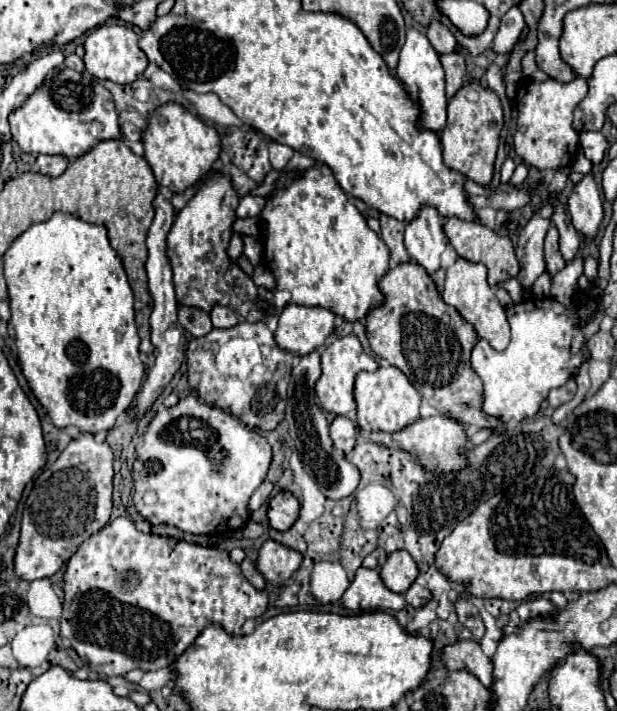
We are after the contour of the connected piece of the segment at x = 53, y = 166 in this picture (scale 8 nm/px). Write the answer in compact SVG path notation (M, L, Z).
M41 154L41 156L37 156L37 162L35 164L37 164L37 170L41 174L55 178L55 176L61 176L65 172L69 160L63 158L63 156L43 156Z

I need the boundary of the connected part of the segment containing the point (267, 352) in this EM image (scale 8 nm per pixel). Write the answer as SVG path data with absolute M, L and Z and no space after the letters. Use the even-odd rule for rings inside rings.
M239 322L237 326L227 328L227 330L213 328L207 336L193 338L189 342L185 358L187 358L189 386L199 392L199 398L205 404L211 404L211 406L217 406L217 408L221 408L225 412L231 412L245 426L257 428L257 430L273 430L283 420L285 402L287 402L285 390L287 390L287 384L289 384L289 376L291 376L293 354L287 352L287 350L281 350L277 346L277 342L273 338L273 332L267 328L265 322L257 322L257 324ZM233 338L253 338L261 346L263 364L261 364L261 368L253 368L251 374L245 380L239 380L239 378L233 378L233 376L225 376L215 366L217 346L223 346L223 344L227 344Z

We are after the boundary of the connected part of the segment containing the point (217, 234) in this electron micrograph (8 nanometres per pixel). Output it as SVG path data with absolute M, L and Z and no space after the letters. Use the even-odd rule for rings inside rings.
M215 174L175 216L175 222L167 234L167 258L173 270L179 306L201 308L209 314L215 306L227 306L231 310L237 310L243 300L253 304L259 298L259 288L253 284L253 278L227 256L227 246L233 236L233 222L237 218L237 204L239 198L231 186L231 180ZM209 252L215 254L215 260L207 260Z

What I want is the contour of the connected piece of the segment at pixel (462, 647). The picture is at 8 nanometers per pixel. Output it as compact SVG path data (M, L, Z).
M459 640L443 650L447 670L467 670L475 674L485 688L493 686L493 662L487 658L475 640Z

